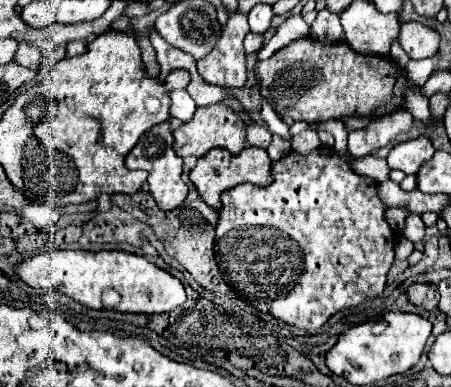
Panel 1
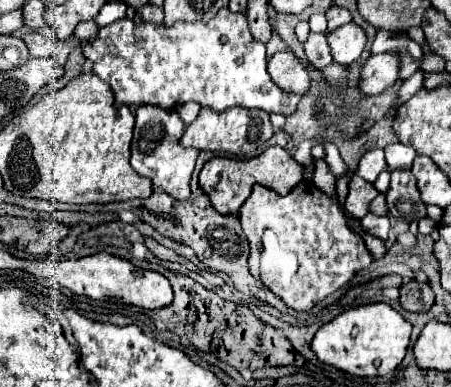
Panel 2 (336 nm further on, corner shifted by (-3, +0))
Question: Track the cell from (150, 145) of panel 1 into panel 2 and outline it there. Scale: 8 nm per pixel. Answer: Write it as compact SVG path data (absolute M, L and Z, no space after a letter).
M139 107L135 111L135 131L131 141L131 167L153 181L155 191L169 193L175 199L187 199L191 195L191 173L195 169L195 161L199 157L199 149L187 149L181 145L185 123L171 109L155 109L155 107Z

